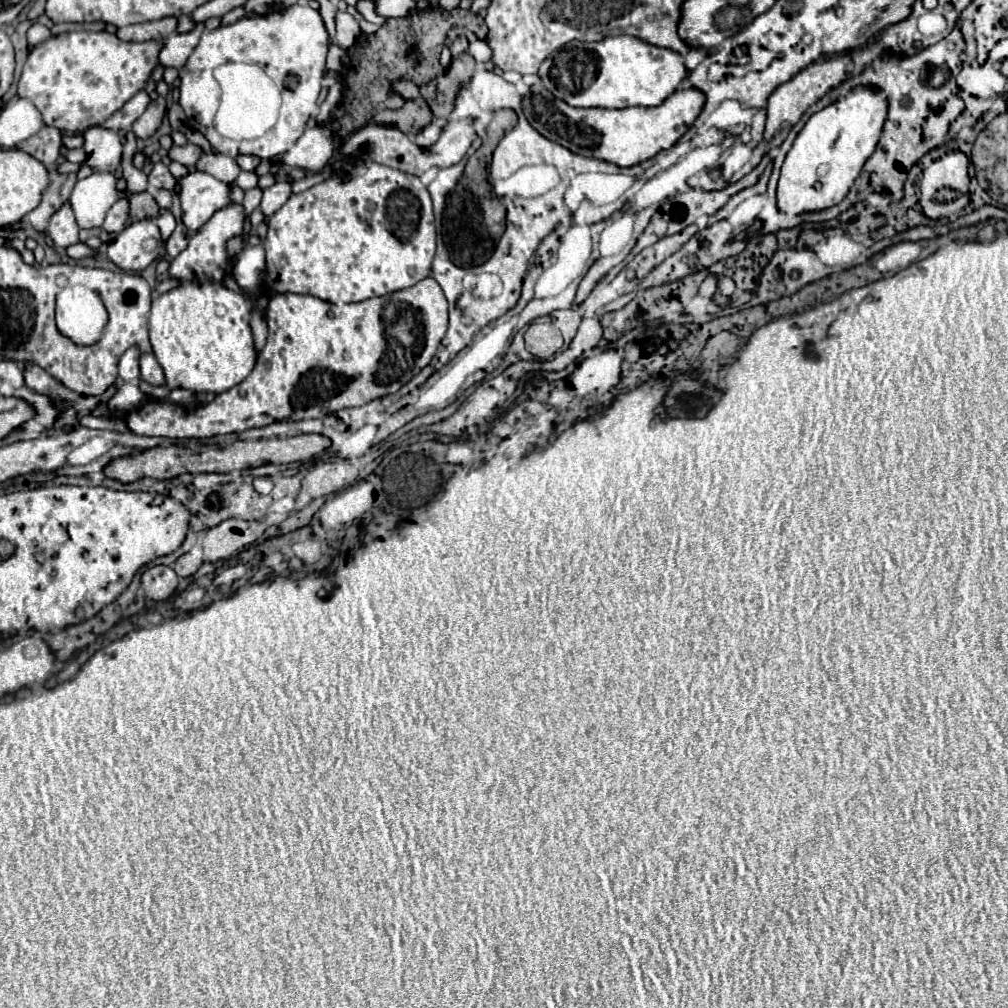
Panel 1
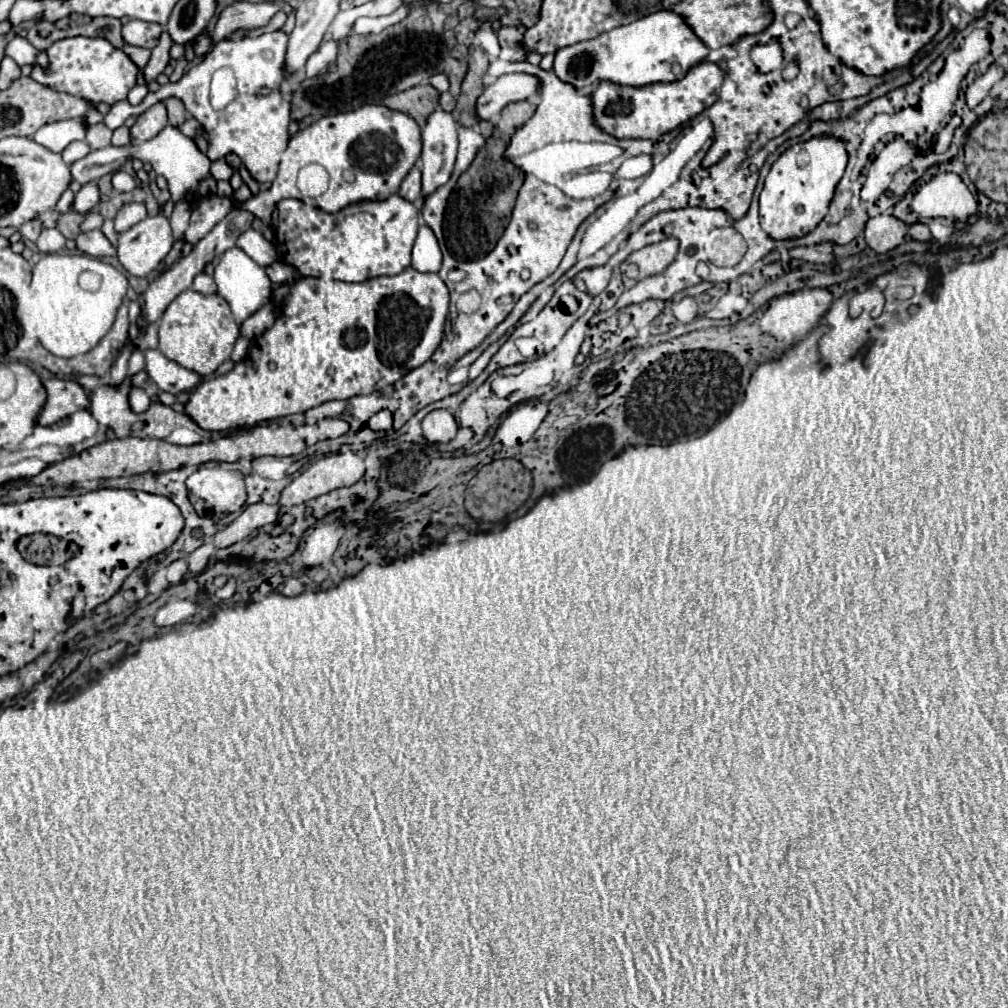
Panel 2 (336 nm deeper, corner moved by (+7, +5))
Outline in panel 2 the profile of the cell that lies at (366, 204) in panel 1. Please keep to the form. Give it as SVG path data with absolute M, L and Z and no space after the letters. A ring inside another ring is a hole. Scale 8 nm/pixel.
M392 194L386 200L362 200L338 212L324 212L302 200L278 202L276 248L280 262L288 262L300 276L330 278L340 282L364 282L376 276L396 276L412 264L412 244L416 240L418 208Z

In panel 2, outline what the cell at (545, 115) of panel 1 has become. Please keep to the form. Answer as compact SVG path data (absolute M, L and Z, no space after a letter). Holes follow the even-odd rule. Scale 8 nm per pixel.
M700 62L688 70L682 80L670 84L648 84L640 88L620 86L614 82L600 82L592 92L592 114L594 124L606 134L628 140L628 138L660 138L674 130L686 120L694 118L718 100L720 86L724 82L724 70L712 62Z

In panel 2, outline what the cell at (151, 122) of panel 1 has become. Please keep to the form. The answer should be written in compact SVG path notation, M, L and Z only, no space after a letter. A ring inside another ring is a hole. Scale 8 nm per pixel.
M158 102L158 104L154 104L152 108L148 108L146 112L142 112L138 116L134 126L130 128L130 134L132 134L134 140L142 140L144 142L144 140L154 138L166 124L168 124L166 106L164 106L164 102Z

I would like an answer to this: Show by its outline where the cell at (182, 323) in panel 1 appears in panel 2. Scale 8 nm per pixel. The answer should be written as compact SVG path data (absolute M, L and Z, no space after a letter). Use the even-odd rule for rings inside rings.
M184 290L180 296L176 296L166 308L164 316L156 322L156 326L160 336L158 350L166 358L178 362L182 368L200 374L202 378L214 374L216 368L230 358L234 342L240 336L240 330L232 320L228 302L218 294L206 296L196 290Z

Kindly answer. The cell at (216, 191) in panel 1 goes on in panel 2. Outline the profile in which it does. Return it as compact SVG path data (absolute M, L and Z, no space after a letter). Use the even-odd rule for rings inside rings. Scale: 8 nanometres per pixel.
M164 214L148 216L118 234L118 260L132 276L148 276L166 258L172 242L168 218Z

